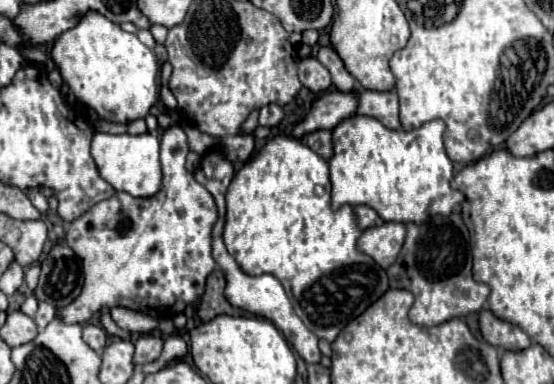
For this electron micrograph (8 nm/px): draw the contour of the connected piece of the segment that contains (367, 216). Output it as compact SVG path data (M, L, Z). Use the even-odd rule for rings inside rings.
M363 204L355 206L355 214L359 216L359 228L361 228L361 230L371 228L371 226L379 226L379 224L383 222L383 220L381 220L381 216L379 216L373 208L363 206Z

